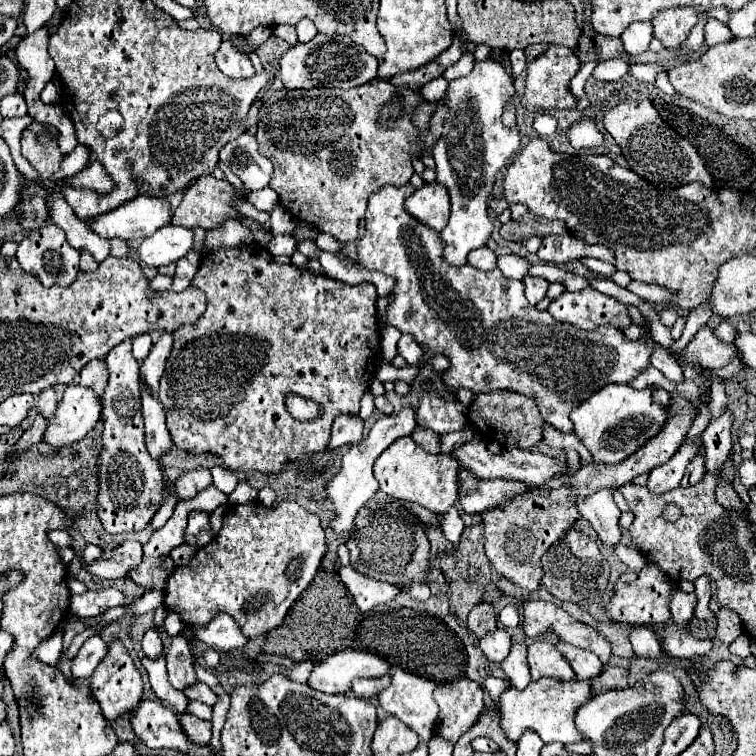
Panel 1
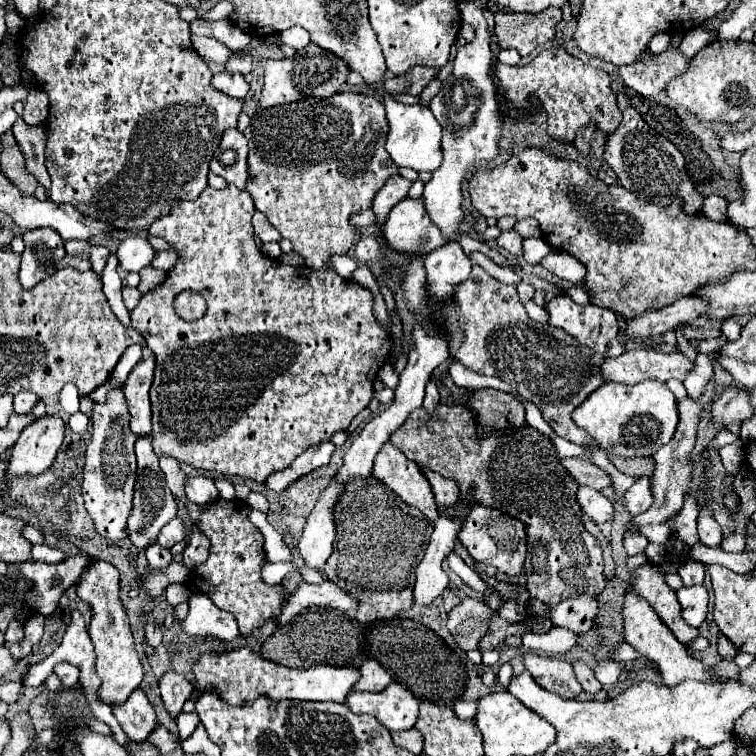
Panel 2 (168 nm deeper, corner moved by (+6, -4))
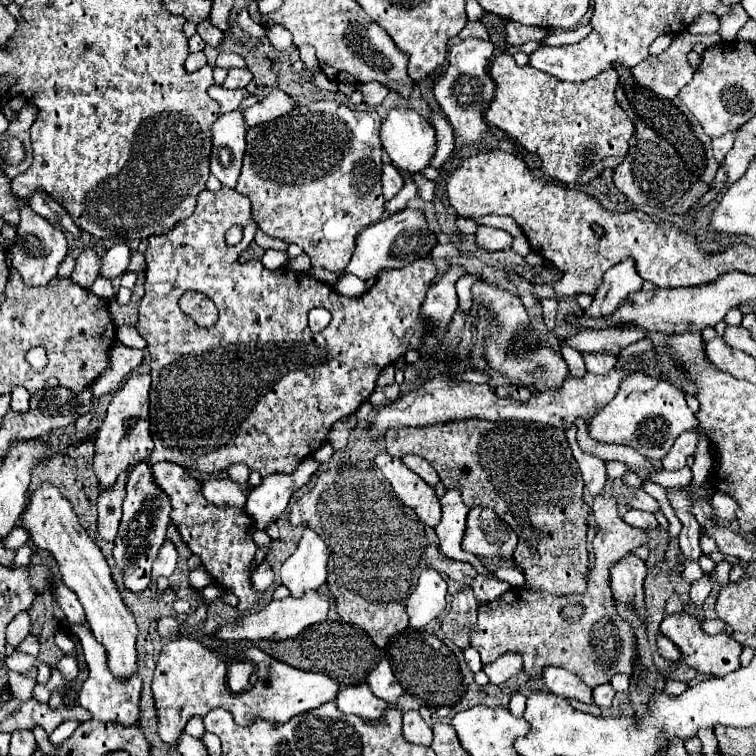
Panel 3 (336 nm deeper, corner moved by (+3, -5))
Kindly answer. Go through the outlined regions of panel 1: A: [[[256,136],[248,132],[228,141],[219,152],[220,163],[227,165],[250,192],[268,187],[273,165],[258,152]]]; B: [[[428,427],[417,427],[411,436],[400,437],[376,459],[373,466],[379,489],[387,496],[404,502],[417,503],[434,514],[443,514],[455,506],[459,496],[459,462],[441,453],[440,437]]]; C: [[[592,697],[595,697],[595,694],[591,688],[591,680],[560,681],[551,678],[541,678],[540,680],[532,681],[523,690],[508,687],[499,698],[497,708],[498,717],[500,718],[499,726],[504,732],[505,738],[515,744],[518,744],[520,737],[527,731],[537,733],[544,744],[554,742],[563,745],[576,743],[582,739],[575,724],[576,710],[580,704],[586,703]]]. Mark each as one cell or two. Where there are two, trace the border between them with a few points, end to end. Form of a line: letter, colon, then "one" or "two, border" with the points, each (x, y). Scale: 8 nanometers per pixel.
A: one
B: two, border (411, 436), (426, 452), (440, 453)
C: one

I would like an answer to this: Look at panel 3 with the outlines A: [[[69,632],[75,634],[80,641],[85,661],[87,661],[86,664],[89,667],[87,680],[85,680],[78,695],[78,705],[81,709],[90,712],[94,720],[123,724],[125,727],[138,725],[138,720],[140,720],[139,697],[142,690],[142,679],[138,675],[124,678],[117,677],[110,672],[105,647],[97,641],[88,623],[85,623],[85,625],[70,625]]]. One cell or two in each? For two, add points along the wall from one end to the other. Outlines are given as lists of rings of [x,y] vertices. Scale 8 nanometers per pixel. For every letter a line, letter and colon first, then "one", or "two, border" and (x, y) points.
A: one

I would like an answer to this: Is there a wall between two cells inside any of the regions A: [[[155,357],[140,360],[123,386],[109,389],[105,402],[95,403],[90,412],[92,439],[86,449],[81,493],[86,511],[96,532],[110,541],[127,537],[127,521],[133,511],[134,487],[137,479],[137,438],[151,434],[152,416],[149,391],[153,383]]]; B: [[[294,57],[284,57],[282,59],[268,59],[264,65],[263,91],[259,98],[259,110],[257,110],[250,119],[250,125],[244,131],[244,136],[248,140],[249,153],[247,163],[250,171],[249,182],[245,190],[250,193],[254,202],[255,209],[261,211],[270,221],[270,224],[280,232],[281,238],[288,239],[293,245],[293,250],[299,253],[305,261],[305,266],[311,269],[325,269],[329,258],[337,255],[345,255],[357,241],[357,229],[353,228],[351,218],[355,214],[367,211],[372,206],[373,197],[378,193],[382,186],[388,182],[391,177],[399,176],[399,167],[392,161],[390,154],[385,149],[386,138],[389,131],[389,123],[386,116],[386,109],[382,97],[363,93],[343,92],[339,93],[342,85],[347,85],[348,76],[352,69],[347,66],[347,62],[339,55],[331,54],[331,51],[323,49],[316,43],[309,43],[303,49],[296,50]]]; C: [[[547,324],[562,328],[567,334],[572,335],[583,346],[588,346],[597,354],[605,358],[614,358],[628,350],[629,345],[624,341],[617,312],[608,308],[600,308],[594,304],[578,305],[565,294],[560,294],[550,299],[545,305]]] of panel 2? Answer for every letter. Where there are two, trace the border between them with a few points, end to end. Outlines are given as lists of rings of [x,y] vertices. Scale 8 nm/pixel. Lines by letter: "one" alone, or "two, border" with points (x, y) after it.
A: two, border (123, 386), (123, 394), (129, 411), (129, 428), (137, 437)
B: two, border (338, 92), (327, 97), (304, 97), (283, 105), (260, 109)
C: one

